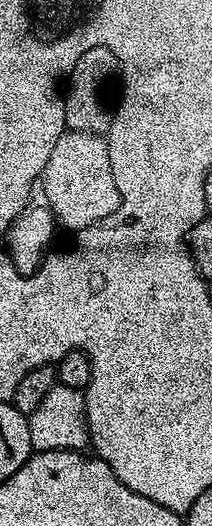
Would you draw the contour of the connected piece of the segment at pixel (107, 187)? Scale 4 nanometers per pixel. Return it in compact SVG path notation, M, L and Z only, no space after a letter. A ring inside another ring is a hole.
M66 130L63 135L56 139L54 150L50 150L50 162L46 162L42 177L42 188L44 184L43 199L52 205L61 229L69 228L73 235L89 230L89 228L103 224L122 206L122 189L116 180L114 162L109 156L107 141L101 136L90 133L80 133Z

